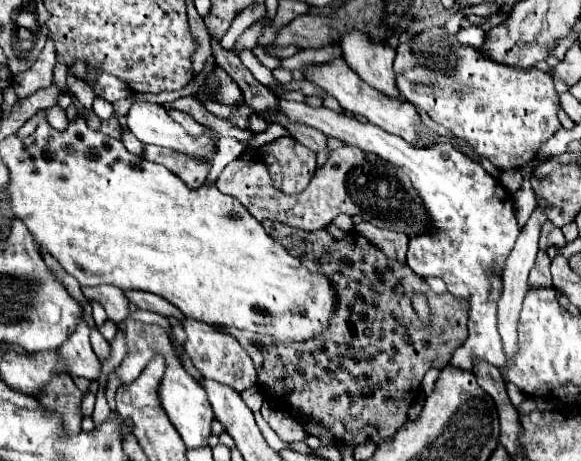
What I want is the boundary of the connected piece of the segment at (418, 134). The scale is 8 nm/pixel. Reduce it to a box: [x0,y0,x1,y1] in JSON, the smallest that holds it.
[306,59,440,147]

